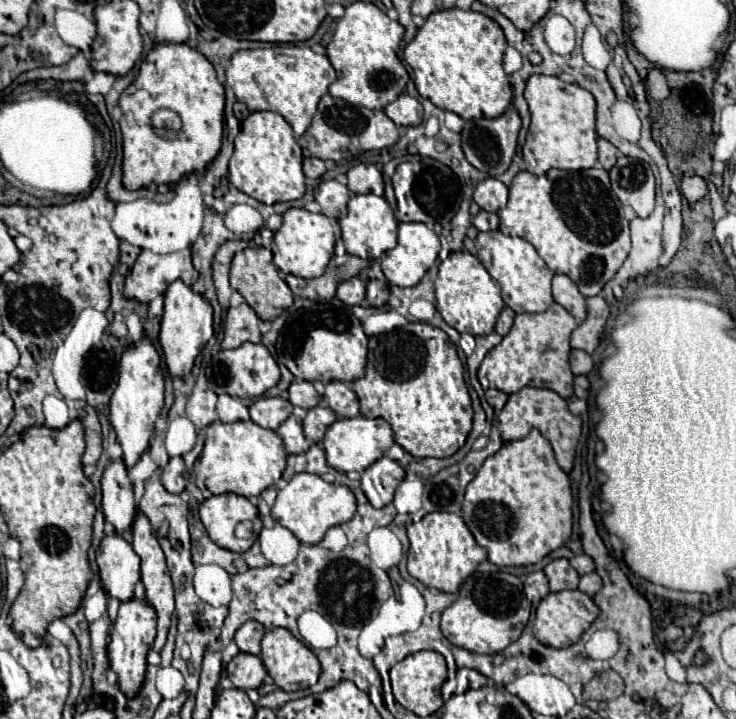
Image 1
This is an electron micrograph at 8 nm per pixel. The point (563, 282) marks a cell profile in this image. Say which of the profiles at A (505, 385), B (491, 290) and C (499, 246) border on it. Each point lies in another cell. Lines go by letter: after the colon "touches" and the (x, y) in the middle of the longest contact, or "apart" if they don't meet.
A: touches (567, 311)
B: apart
C: touches (551, 289)

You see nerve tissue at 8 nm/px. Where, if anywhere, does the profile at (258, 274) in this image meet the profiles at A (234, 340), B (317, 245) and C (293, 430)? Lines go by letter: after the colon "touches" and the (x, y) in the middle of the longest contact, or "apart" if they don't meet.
A: touches (253, 310)
B: touches (274, 264)
C: apart

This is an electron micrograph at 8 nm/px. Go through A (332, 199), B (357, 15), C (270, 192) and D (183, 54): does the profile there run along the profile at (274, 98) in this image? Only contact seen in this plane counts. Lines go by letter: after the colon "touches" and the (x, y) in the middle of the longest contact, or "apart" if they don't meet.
A: apart
B: touches (333, 69)
C: touches (283, 119)
D: touches (223, 108)

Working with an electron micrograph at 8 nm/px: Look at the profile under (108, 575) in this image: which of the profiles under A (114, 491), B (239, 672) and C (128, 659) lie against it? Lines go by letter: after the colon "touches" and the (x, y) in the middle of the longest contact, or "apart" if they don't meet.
A: touches (115, 532)
B: apart
C: touches (128, 601)

